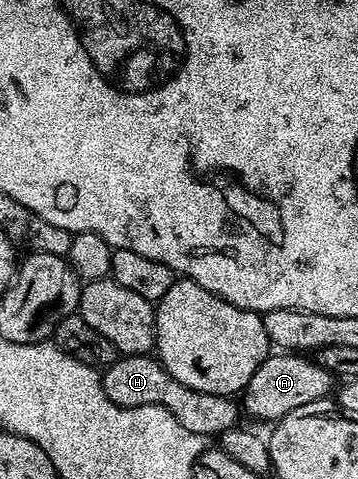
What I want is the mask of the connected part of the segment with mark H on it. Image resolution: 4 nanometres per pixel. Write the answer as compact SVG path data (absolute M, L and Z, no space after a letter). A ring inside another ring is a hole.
M120 355L115 361L107 365L106 368L102 369L101 375L105 396L109 398L111 402L122 408L132 408L133 406L161 406L165 410L169 410L169 414L173 414L173 418L177 418L177 422L181 422L181 426L185 426L185 430L193 430L193 434L204 438L210 438L210 436L213 436L213 438L220 437L222 432L229 431L230 428L236 427L235 408L237 412L237 404L232 397L205 394L201 390L193 390L189 386L177 382L173 378L173 374L165 371L163 365L159 363L154 355Z

